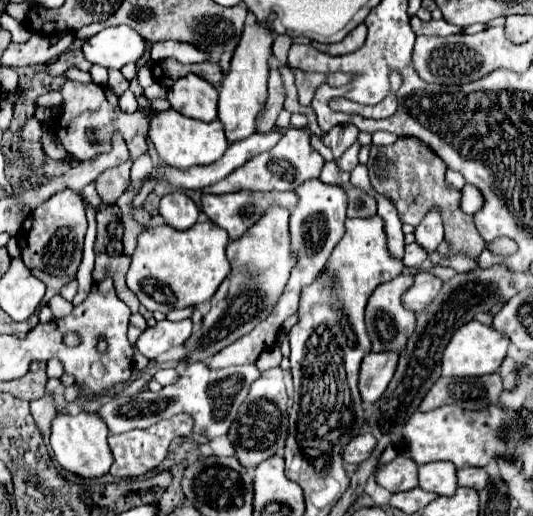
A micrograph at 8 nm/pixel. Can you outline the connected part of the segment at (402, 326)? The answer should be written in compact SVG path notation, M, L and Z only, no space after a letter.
M403 272L395 280L391 280L387 284L381 284L371 294L367 310L365 310L365 324L367 324L367 332L369 332L369 338L371 338L371 350L373 352L397 352L397 354L401 354L401 350L405 350L407 340L415 330L415 314L403 308L401 294L411 284L413 284L413 276L409 272Z

